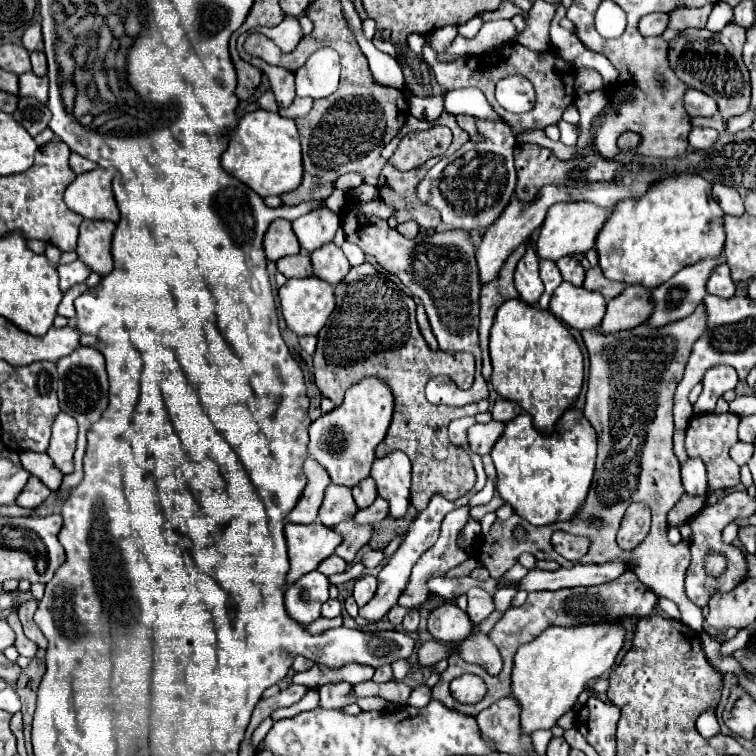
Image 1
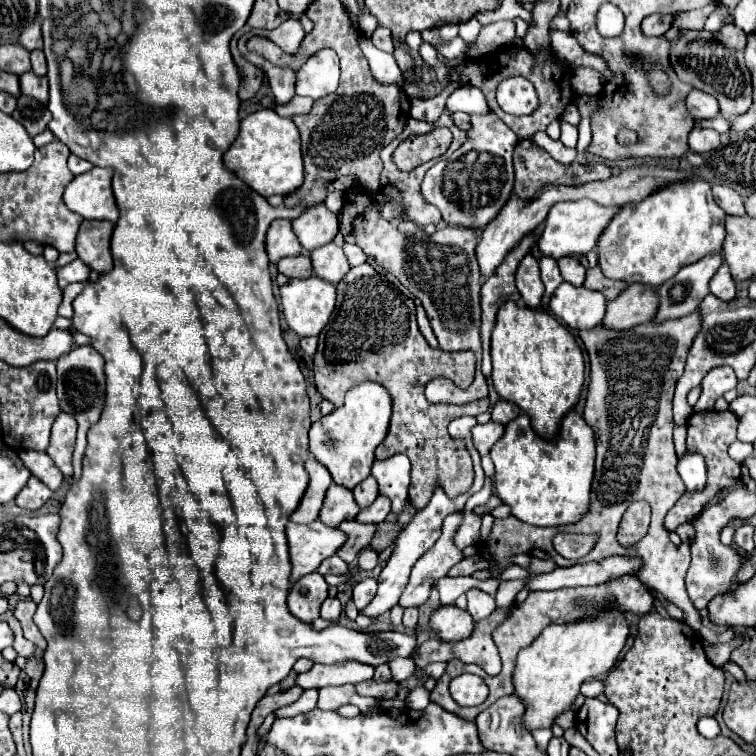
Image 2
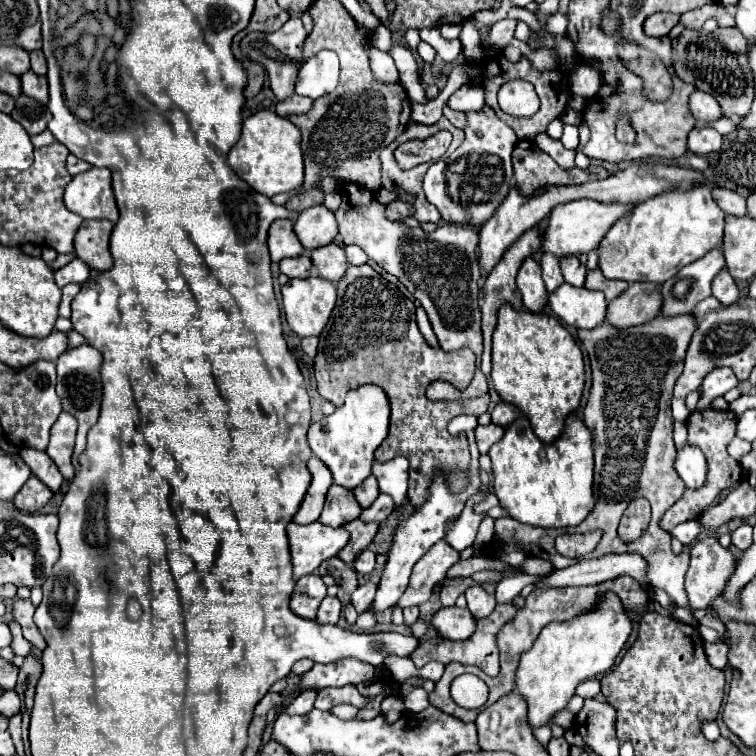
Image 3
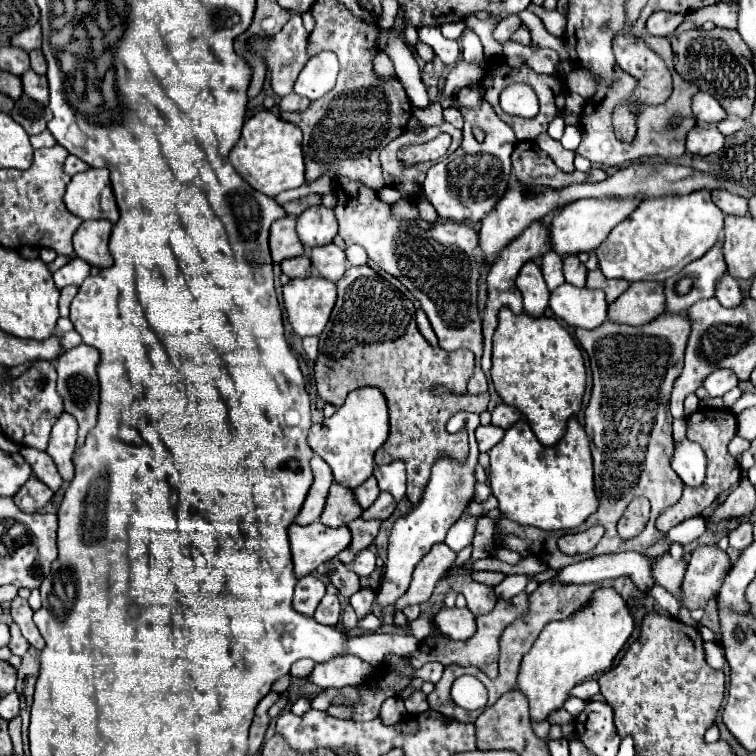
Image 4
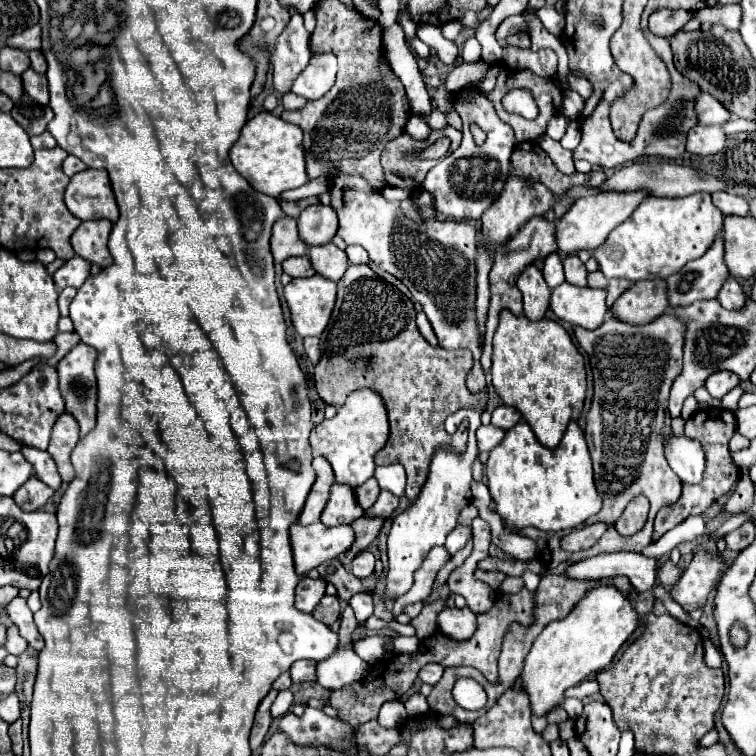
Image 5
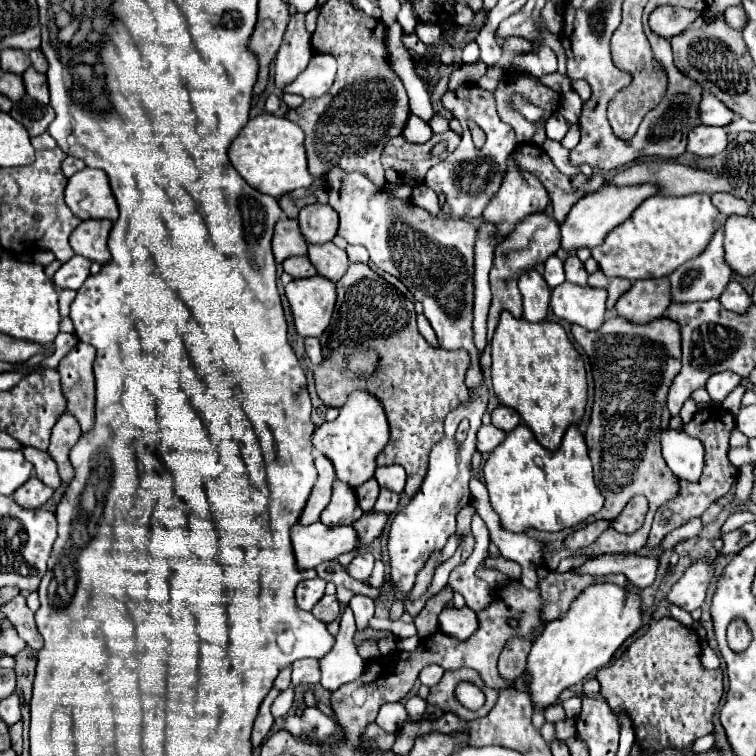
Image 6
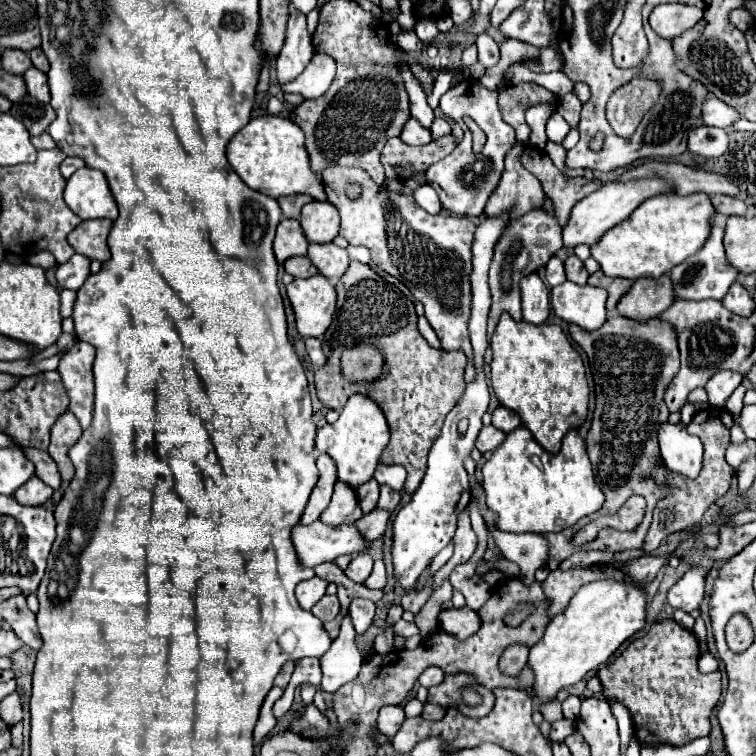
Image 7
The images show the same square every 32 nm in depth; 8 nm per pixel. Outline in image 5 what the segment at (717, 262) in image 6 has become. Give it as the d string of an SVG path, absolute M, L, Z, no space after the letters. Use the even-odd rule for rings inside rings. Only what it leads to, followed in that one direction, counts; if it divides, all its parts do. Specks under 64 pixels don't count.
M718 236L704 256L688 262L678 274L666 280L670 308L682 308L690 306L696 300L716 298L716 292L720 290L720 284L726 276L728 268L724 264L722 238Z

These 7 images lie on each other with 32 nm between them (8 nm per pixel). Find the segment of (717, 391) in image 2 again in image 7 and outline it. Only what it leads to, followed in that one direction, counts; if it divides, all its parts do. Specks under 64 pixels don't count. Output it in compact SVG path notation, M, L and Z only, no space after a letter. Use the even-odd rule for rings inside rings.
M722 370L716 376L712 376L706 384L706 392L708 392L708 402L712 406L724 406L724 402L728 400L728 396L736 390L736 386L740 386L742 376L738 372L732 370Z

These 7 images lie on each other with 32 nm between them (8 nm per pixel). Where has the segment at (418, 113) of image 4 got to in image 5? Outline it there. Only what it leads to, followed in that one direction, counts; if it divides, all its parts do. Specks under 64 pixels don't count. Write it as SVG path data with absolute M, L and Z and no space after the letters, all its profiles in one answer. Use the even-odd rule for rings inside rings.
M432 108L430 114L420 114L420 118L424 118L430 128L444 128L444 124L446 124L446 118L438 108Z

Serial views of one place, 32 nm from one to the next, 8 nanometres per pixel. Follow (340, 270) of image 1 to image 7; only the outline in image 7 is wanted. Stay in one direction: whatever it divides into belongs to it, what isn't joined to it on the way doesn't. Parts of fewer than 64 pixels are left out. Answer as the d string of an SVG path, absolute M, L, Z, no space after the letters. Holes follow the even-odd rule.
M334 242L328 244L310 244L308 248L310 262L318 268L322 276L326 276L332 284L336 284L346 272L350 260L344 248L338 248Z

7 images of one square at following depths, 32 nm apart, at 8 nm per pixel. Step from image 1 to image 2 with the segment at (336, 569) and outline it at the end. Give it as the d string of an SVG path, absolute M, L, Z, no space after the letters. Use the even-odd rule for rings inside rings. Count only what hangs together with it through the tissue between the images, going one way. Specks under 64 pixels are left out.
M332 556L332 558L326 558L320 568L318 568L320 574L346 574L348 572L348 564L344 560L340 560L338 556Z

